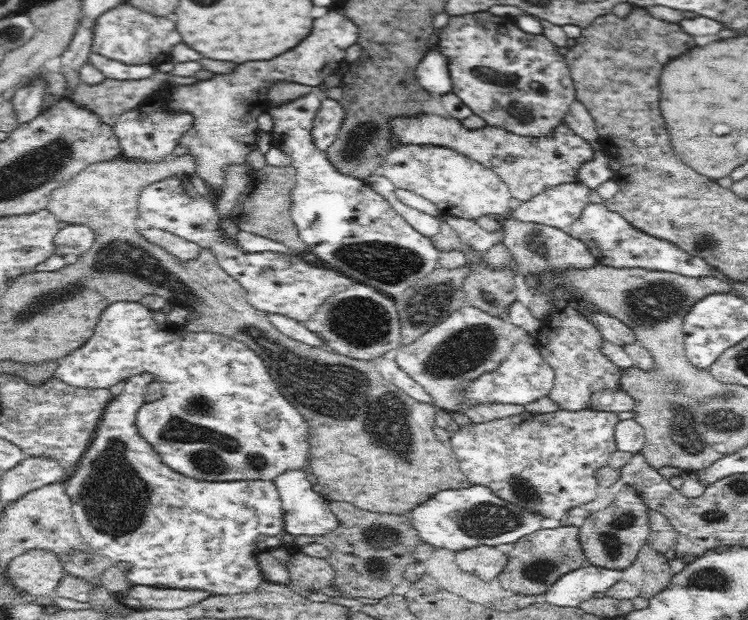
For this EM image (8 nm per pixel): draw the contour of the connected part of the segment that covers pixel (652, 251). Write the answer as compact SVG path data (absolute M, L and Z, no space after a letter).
M588 204L584 208L579 222L566 228L565 232L583 241L593 254L596 262L606 266L613 266L614 268L640 267L656 269L664 272L673 272L690 278L712 275L728 281L722 274L719 274L719 272L716 272L708 266L701 258L690 256L682 252L679 248L672 246L669 242L663 242L663 240L658 240L644 235L644 233L634 231L622 219L620 214L608 210L604 204Z

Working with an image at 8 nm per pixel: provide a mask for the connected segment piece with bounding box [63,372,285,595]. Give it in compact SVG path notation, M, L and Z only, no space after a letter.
M150 372L136 373L124 380L120 394L104 407L83 458L63 482L77 534L91 552L109 558L115 564L132 564L127 576L133 586L202 587L215 595L255 592L265 582L256 560L258 538L281 537L285 533L277 486L272 481L262 480L202 484L202 480L196 482L172 476L172 471L161 463L151 445L136 434L133 426L133 414L145 403L144 388L158 381L158 376Z

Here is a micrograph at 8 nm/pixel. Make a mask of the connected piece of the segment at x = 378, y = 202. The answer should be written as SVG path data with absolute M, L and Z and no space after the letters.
M308 93L284 104L270 104L265 112L272 121L272 130L268 132L269 144L282 152L289 165L297 170L297 184L292 189L290 205L292 221L298 227L299 237L309 246L309 250L318 255L318 258L322 258L324 262L328 262L332 268L354 282L370 286L394 298L438 268L441 250L436 247L431 237L424 236L408 225L390 201L366 182L342 176L328 165L326 155L316 147L312 136L313 123L322 99L321 95Z

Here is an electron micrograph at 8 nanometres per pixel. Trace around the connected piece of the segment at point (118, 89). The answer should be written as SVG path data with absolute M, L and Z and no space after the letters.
M156 74L146 80L104 80L92 88L82 85L73 100L92 110L105 124L114 126L118 117L139 106L168 80L168 74Z

